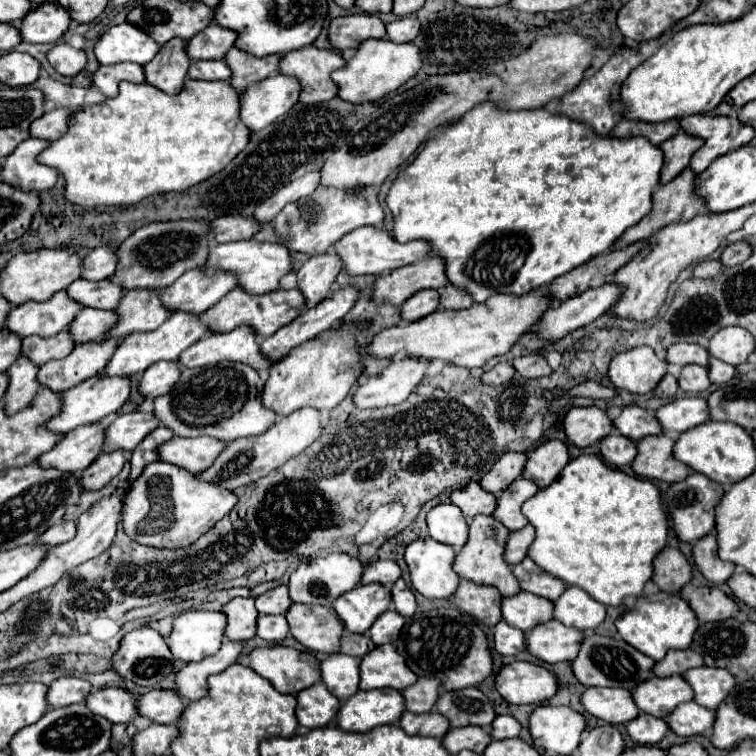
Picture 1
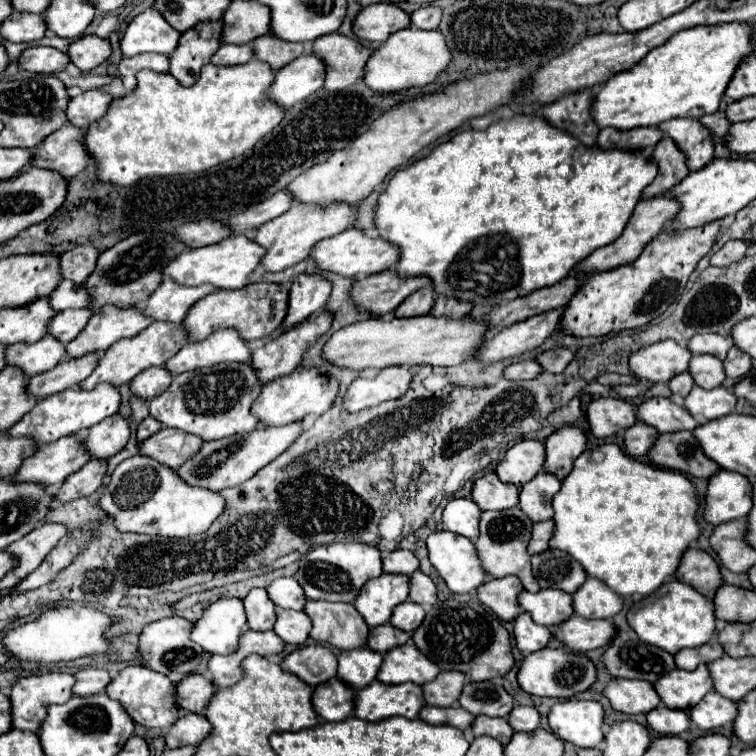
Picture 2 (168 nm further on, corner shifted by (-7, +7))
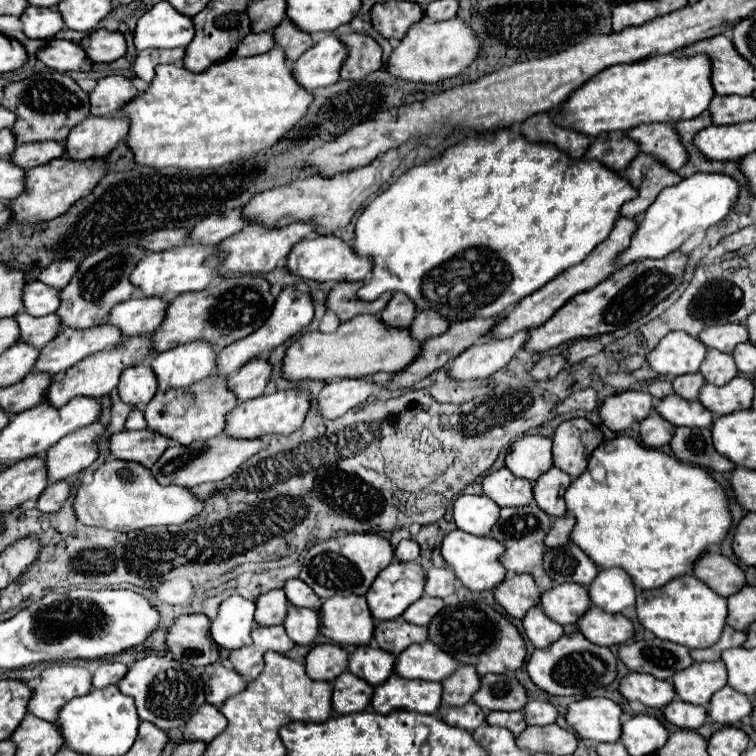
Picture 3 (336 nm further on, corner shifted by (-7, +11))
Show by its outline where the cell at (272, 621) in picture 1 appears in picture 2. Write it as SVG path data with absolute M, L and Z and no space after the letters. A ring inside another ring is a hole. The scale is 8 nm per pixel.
M278 610L274 632L288 644L302 646L310 632L310 618L304 612L296 610Z

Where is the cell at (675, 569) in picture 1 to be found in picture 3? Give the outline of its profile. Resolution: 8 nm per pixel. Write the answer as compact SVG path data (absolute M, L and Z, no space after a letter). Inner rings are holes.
M722 554L702 556L694 568L694 574L698 580L708 584L712 590L716 590L724 598L736 594L742 586L746 586L744 570Z

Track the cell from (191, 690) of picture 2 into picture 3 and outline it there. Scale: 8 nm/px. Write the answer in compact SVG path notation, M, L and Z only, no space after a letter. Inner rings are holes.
M212 664L208 666L208 672L212 674L212 678L210 678L210 694L206 696L206 702L214 704L216 708L220 708L230 696L246 688L246 680L238 672L232 672L232 668L226 668L222 664Z

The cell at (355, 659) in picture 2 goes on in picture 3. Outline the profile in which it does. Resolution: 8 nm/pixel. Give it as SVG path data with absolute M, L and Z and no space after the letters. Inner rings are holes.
M360 646L352 656L348 670L372 686L380 686L394 672L394 656L382 648Z

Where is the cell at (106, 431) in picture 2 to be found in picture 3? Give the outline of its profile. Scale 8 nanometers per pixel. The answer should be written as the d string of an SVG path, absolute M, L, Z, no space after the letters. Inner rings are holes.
M94 422L90 426L84 426L64 436L60 444L54 444L46 452L48 484L72 478L80 470L88 468L98 456L98 440L102 432L104 432L104 426Z

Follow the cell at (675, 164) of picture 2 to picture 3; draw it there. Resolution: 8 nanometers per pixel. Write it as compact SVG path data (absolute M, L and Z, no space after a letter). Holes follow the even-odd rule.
M638 154L624 170L622 178L628 180L638 190L638 196L626 202L624 208L620 208L620 216L624 218L636 218L644 214L646 208L656 200L656 196L664 188L674 186L682 180L676 172L668 170L648 154Z

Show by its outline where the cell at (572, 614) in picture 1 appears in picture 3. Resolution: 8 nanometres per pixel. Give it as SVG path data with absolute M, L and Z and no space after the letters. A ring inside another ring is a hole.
M622 568L602 570L590 584L590 600L604 612L622 612L636 602L636 588Z

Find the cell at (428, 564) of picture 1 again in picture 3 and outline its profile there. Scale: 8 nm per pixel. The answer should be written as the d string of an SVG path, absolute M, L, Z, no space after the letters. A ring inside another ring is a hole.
M454 530L450 532L444 542L442 542L442 556L448 562L448 566L452 566L452 570L456 572L458 580L474 592L482 592L482 590L494 590L504 578L506 578L506 568L500 564L500 556L504 554L504 544L496 542L494 538L480 538L480 536L472 536L464 530Z

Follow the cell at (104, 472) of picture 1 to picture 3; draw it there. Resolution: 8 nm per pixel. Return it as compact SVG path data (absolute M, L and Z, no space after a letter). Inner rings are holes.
M66 480L56 482L56 484L50 484L40 494L40 498L36 502L36 508L40 512L56 512L56 510L62 508L62 504L68 498L68 494L70 494L70 484Z

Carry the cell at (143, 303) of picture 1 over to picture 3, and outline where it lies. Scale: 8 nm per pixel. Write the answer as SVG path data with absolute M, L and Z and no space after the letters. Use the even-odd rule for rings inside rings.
M96 326L88 330L64 328L40 350L40 360L36 362L38 372L62 374L86 356L108 350L120 342L122 334L112 326Z

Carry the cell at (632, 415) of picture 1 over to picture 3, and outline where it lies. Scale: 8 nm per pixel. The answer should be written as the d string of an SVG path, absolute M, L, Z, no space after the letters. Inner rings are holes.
M678 394L666 396L656 404L656 410L674 426L692 426L692 428L710 428L712 412L706 410L700 402L688 402Z

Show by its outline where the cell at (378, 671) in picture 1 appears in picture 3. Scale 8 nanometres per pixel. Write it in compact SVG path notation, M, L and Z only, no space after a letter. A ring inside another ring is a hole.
M430 640L412 644L396 658L394 672L402 678L418 680L444 680L458 668L458 660L452 660L448 652L436 648Z

